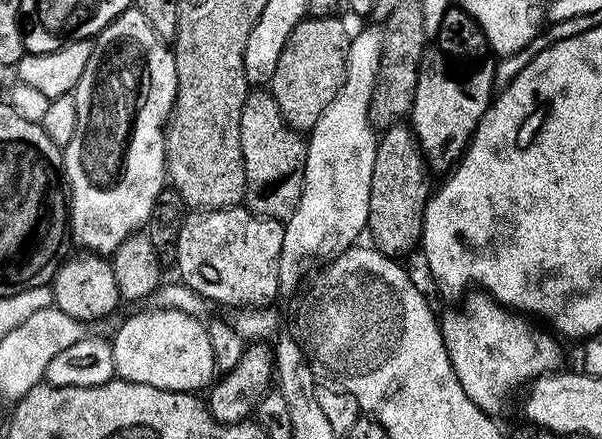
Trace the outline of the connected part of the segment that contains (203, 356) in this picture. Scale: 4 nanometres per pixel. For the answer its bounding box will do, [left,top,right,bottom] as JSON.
[112,307,216,393]

